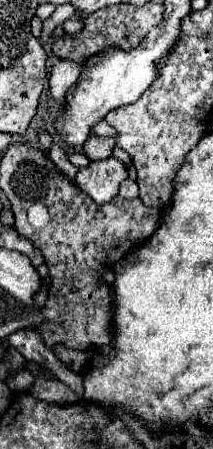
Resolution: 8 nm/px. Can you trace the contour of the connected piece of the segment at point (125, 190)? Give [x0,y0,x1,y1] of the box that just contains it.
[119,179,139,199]

